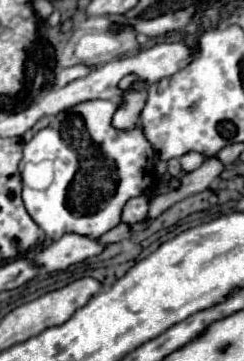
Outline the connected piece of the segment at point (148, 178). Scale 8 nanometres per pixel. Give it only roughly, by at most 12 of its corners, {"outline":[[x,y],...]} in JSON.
{"outline":[[83,101],[25,143],[23,203],[47,237],[97,239],[153,185],[141,127]]}

